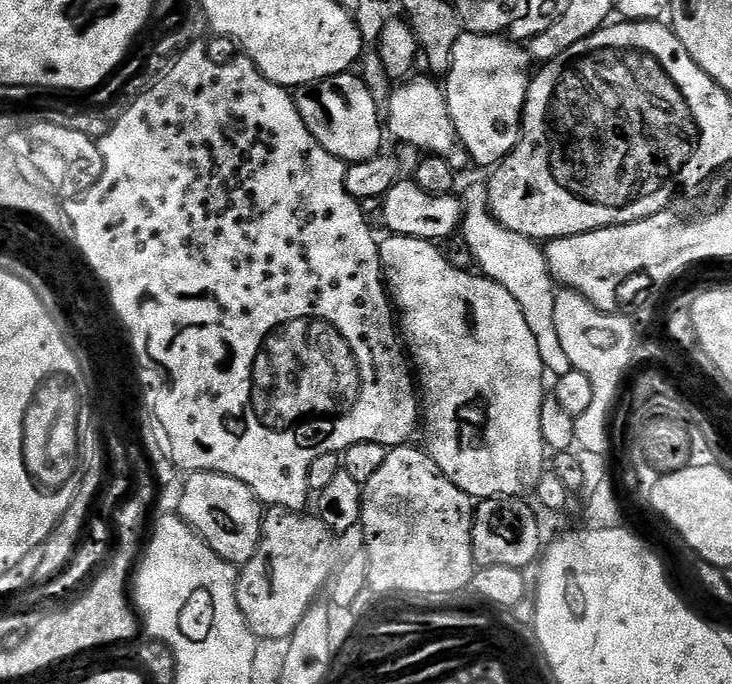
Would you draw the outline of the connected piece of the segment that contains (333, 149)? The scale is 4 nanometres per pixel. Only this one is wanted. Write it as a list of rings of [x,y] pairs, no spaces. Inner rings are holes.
[[[346,71],[313,84],[303,84],[294,92],[296,109],[302,114],[302,122],[306,122],[310,134],[314,134],[316,141],[345,165],[366,162],[366,158],[381,155],[383,148],[380,147],[386,139],[382,112],[376,109],[371,90],[352,75],[356,74]]]

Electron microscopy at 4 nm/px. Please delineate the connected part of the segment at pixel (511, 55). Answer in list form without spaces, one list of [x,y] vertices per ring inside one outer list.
[[[461,31],[458,42],[454,42],[452,68],[446,74],[450,118],[457,128],[458,138],[469,152],[471,163],[476,166],[502,163],[520,141],[530,83],[524,67],[530,64],[530,57],[521,45],[519,48],[504,39],[508,38]]]

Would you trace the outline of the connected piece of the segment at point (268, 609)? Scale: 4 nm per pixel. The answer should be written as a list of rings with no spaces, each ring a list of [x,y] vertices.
[[[269,507],[263,513],[260,522],[260,545],[250,558],[250,562],[239,569],[236,581],[236,597],[238,606],[246,618],[252,633],[261,641],[287,641],[294,634],[294,630],[310,610],[312,604],[317,603],[320,591],[329,587],[330,581],[336,575],[342,555],[336,549],[337,533],[330,531],[315,514],[291,512],[289,508]]]

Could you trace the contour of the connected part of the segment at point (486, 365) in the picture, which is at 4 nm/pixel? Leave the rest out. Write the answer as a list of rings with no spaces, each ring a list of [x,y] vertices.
[[[385,235],[385,240],[379,241],[380,245],[380,267],[384,274],[384,282],[388,289],[389,297],[394,305],[395,311],[398,313],[398,328],[402,333],[403,343],[406,345],[407,355],[410,357],[411,367],[414,369],[415,379],[418,381],[418,392],[422,397],[422,432],[428,435],[428,444],[426,443],[426,451],[432,460],[438,466],[438,470],[442,470],[442,474],[446,474],[446,478],[450,478],[450,482],[454,482],[454,486],[458,486],[468,496],[475,498],[477,501],[490,500],[493,498],[520,498],[525,494],[531,493],[535,489],[536,484],[540,481],[541,476],[546,471],[546,449],[544,439],[542,438],[542,402],[546,395],[544,389],[544,376],[546,377],[546,369],[542,362],[542,354],[538,354],[538,342],[534,342],[534,333],[530,331],[530,326],[526,326],[526,318],[522,314],[522,310],[518,306],[518,302],[514,302],[514,298],[506,290],[502,290],[502,286],[498,286],[493,280],[489,280],[483,274],[475,274],[471,276],[468,272],[463,272],[460,268],[455,268],[454,265],[448,264],[448,260],[439,252],[437,245],[431,240],[419,240],[418,238],[410,238],[409,236],[393,236]]]

